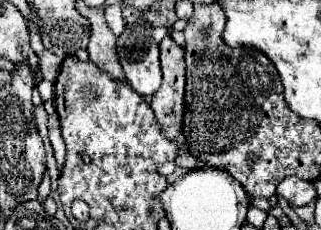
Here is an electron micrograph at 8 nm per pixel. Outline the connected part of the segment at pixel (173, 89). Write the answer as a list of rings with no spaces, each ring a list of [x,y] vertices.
[[[165,37],[161,43],[159,43],[159,49],[161,49],[161,69],[163,69],[163,85],[159,87],[159,91],[153,95],[153,101],[151,101],[151,107],[155,111],[155,117],[157,121],[161,123],[161,129],[165,135],[169,135],[173,141],[179,143],[181,147],[181,155],[177,157],[175,165],[177,167],[183,167],[183,169],[199,169],[203,167],[205,163],[203,161],[197,161],[189,151],[189,145],[187,145],[187,139],[183,135],[183,113],[185,113],[185,57],[183,57],[183,49],[171,39],[171,37]]]

